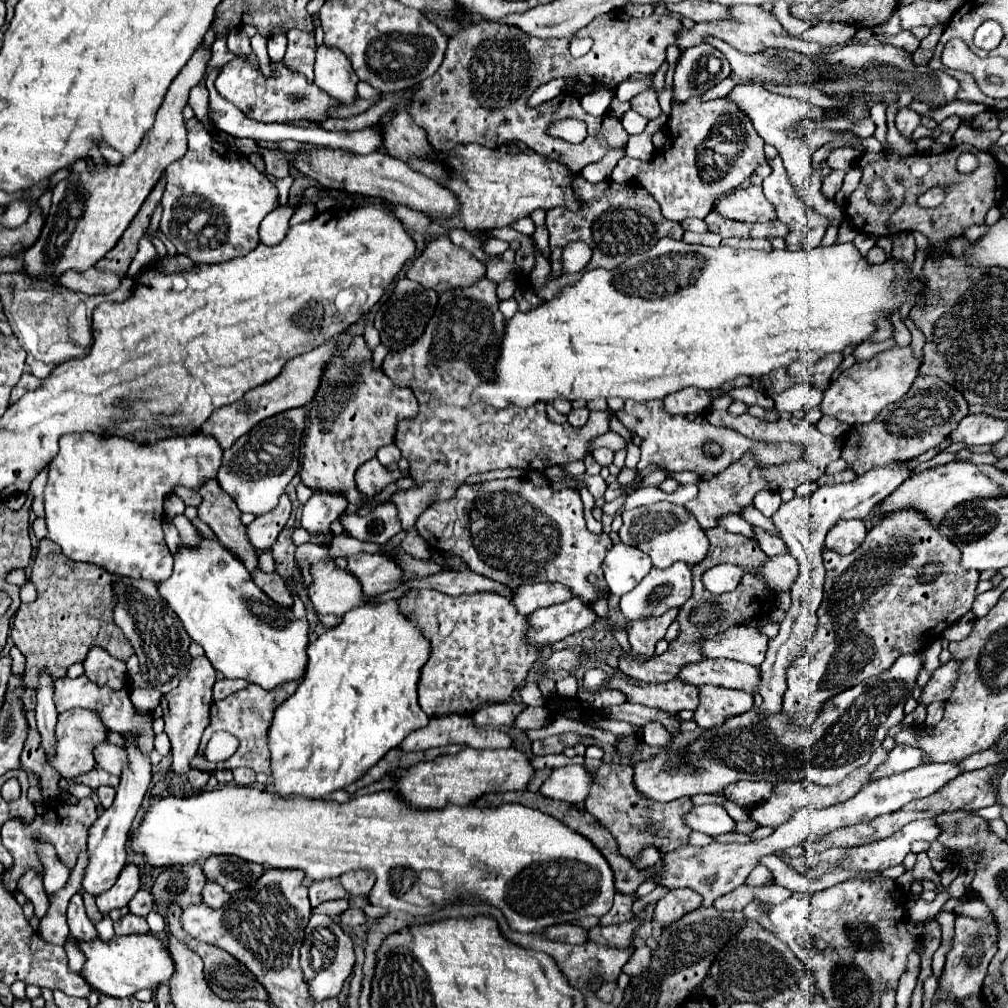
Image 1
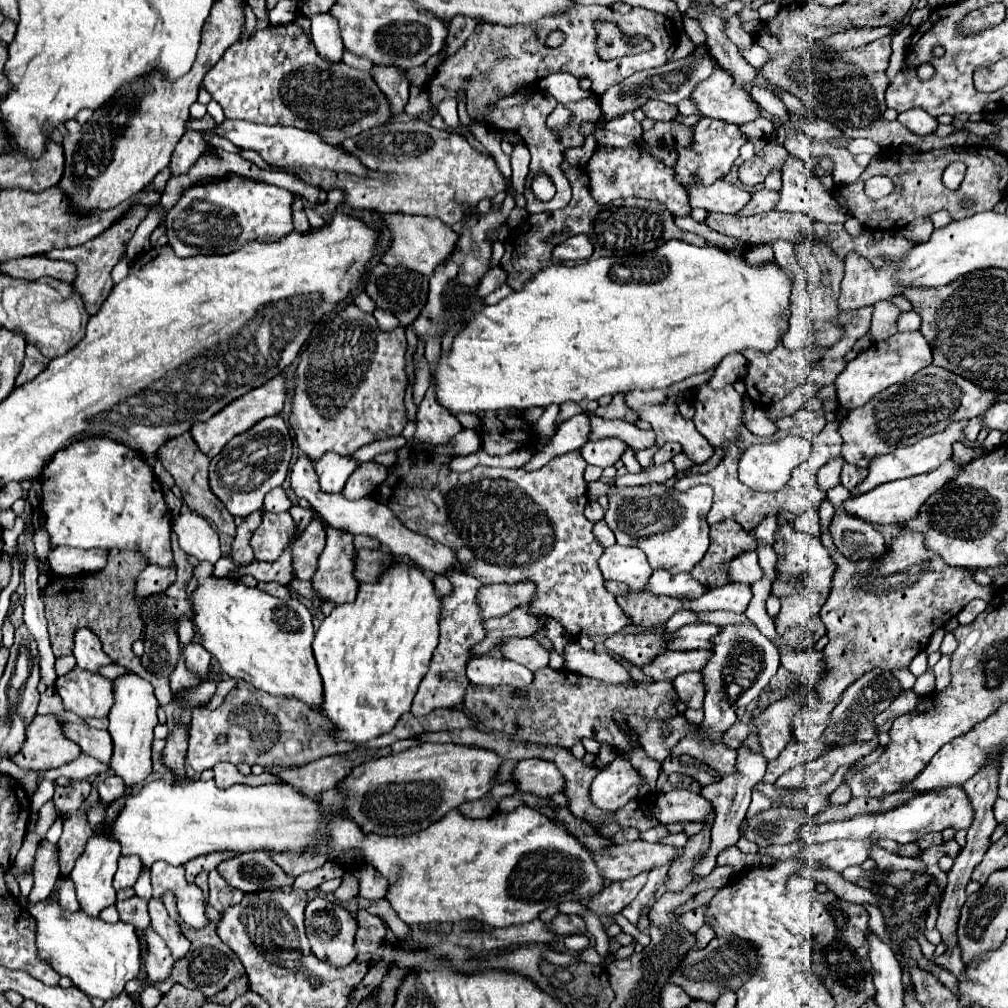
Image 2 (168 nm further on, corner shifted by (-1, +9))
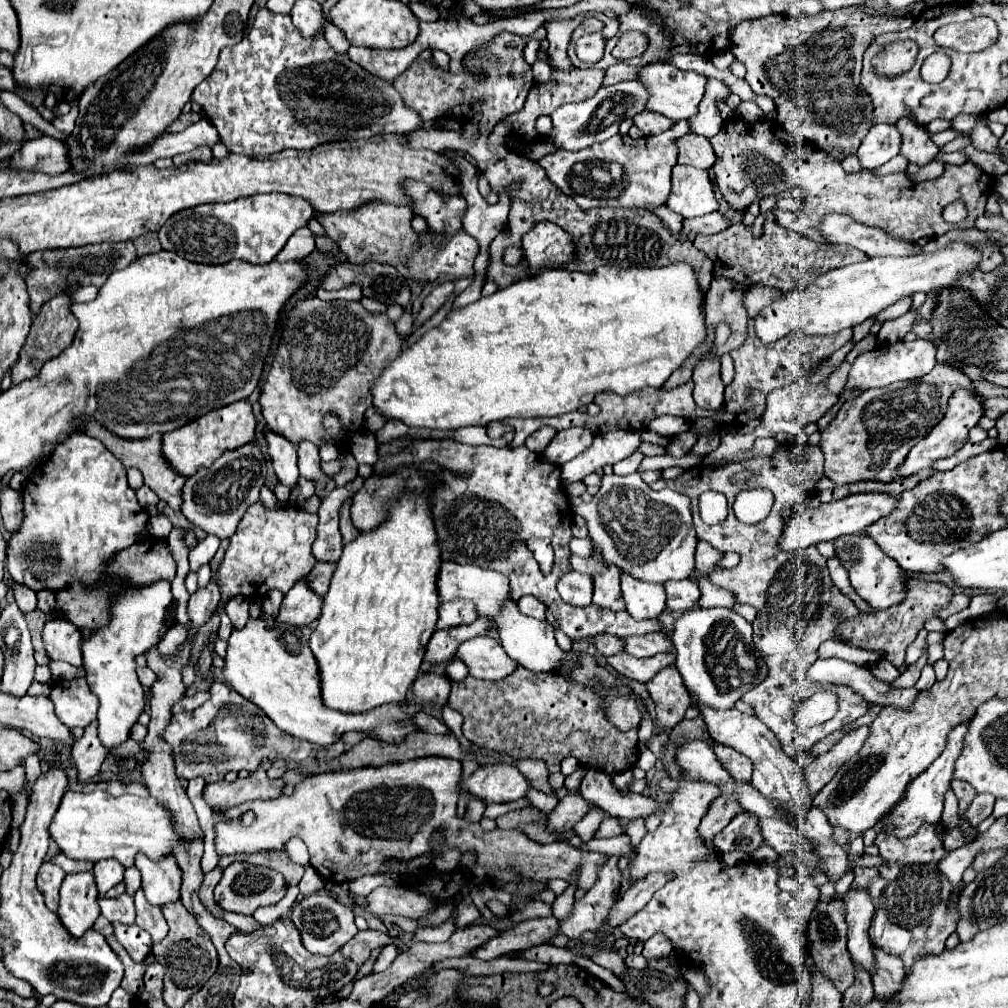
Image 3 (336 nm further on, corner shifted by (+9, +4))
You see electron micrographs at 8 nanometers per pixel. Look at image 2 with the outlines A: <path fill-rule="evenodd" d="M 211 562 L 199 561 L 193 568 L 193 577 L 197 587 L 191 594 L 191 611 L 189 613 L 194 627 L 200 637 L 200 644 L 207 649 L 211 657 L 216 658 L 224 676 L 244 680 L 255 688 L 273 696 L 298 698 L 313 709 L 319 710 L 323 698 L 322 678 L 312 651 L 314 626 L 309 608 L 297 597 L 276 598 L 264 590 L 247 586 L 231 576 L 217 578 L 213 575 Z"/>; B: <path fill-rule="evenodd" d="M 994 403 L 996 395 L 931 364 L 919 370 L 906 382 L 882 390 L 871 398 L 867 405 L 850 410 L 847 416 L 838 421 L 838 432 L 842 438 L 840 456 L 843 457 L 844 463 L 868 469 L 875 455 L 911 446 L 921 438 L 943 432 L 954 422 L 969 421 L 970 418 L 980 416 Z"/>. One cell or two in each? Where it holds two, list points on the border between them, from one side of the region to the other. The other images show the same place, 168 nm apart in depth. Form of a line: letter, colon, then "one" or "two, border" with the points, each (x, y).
A: one
B: one

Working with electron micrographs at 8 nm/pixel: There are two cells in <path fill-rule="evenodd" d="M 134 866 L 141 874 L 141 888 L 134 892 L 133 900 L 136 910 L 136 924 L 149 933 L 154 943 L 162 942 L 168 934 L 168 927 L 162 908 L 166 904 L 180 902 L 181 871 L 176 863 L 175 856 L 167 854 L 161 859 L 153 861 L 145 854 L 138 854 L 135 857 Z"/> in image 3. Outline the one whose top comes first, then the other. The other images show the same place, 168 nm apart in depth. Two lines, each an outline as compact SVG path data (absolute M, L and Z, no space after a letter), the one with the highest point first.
M138 854L134 866L141 874L141 888L149 903L163 908L180 902L181 871L175 856L167 854L153 861L145 854Z
M138 888L138 891L134 892L132 896L135 904L137 926L147 931L154 943L162 942L170 929L163 915L162 907L149 903L142 888Z

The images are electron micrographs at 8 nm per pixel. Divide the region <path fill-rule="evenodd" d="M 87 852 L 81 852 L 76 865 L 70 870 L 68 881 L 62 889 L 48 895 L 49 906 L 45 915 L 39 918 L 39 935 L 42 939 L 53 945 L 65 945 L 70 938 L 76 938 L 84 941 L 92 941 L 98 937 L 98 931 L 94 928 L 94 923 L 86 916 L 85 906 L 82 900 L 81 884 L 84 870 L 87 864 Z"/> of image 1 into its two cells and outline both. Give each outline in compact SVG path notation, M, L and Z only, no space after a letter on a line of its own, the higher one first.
M81 852L76 865L70 870L68 881L62 889L48 895L49 906L45 915L39 918L39 935L53 945L65 945L70 939L67 923L67 907L72 896L81 892L84 870L87 864L87 852Z
M82 892L76 893L76 895L71 897L67 907L70 938L92 941L92 939L98 937L98 931L94 928L94 923L88 918L82 900Z

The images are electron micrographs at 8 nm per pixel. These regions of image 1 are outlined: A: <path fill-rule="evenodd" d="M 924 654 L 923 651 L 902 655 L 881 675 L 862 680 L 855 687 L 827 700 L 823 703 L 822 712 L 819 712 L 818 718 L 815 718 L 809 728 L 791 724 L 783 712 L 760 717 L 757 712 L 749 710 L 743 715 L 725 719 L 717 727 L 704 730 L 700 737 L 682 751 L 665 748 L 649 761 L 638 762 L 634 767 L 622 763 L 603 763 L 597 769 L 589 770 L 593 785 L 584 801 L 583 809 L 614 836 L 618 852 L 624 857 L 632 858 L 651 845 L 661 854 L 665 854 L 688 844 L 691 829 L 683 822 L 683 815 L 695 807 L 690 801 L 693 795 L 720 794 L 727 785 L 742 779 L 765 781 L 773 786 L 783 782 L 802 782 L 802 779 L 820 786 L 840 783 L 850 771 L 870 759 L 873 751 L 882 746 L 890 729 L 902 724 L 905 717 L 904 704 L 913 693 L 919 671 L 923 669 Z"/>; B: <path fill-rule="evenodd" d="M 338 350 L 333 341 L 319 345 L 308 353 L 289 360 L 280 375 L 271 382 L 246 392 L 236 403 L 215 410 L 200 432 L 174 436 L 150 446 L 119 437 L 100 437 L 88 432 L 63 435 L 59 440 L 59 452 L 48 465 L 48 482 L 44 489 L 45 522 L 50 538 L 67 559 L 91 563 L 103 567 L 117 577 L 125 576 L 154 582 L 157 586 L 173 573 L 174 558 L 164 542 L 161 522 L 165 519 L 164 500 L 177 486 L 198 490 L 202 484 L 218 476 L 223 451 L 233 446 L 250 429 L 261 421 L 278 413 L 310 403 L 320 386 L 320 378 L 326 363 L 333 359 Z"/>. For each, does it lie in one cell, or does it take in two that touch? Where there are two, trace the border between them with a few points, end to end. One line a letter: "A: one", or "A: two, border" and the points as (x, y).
A: two, border (633, 767), (632, 784), (645, 798), (659, 802), (674, 800), (680, 797), (689, 798)
B: two, border (200, 432), (206, 436), (212, 436), (223, 450)

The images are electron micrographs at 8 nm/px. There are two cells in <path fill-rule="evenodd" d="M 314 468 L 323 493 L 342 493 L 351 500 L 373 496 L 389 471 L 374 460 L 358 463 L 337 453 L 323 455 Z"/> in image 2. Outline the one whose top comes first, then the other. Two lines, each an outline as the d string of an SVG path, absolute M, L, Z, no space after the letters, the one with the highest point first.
M337 453L323 455L318 462L314 462L320 489L326 494L342 493L357 465L358 461Z
M374 460L358 463L357 469L347 480L342 495L351 500L373 496L376 488L387 478L388 471L389 469Z

